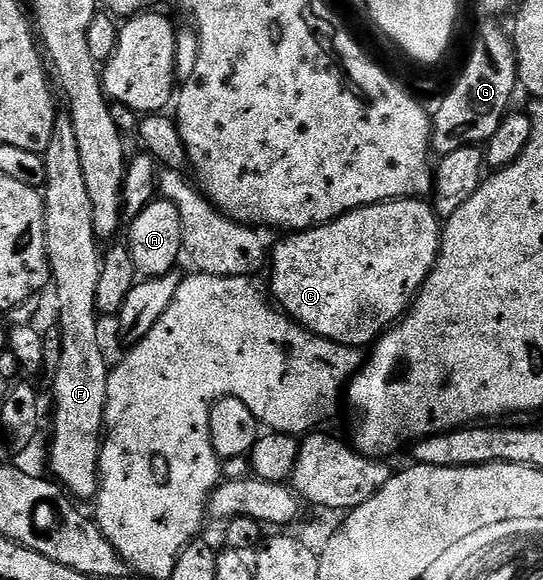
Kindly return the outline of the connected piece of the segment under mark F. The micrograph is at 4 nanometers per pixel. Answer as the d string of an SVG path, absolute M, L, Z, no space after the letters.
M57 115L54 134L50 138L50 146L46 146L42 154L42 163L48 271L61 310L58 325L60 365L51 377L56 413L52 416L52 449L48 452L48 464L52 467L51 475L69 497L92 502L100 491L100 449L106 428L104 415L108 405L110 363L104 357L104 348L100 345L100 324L96 321L102 248L94 230L94 210L90 206L90 194L86 194L82 157L78 154L71 116Z

